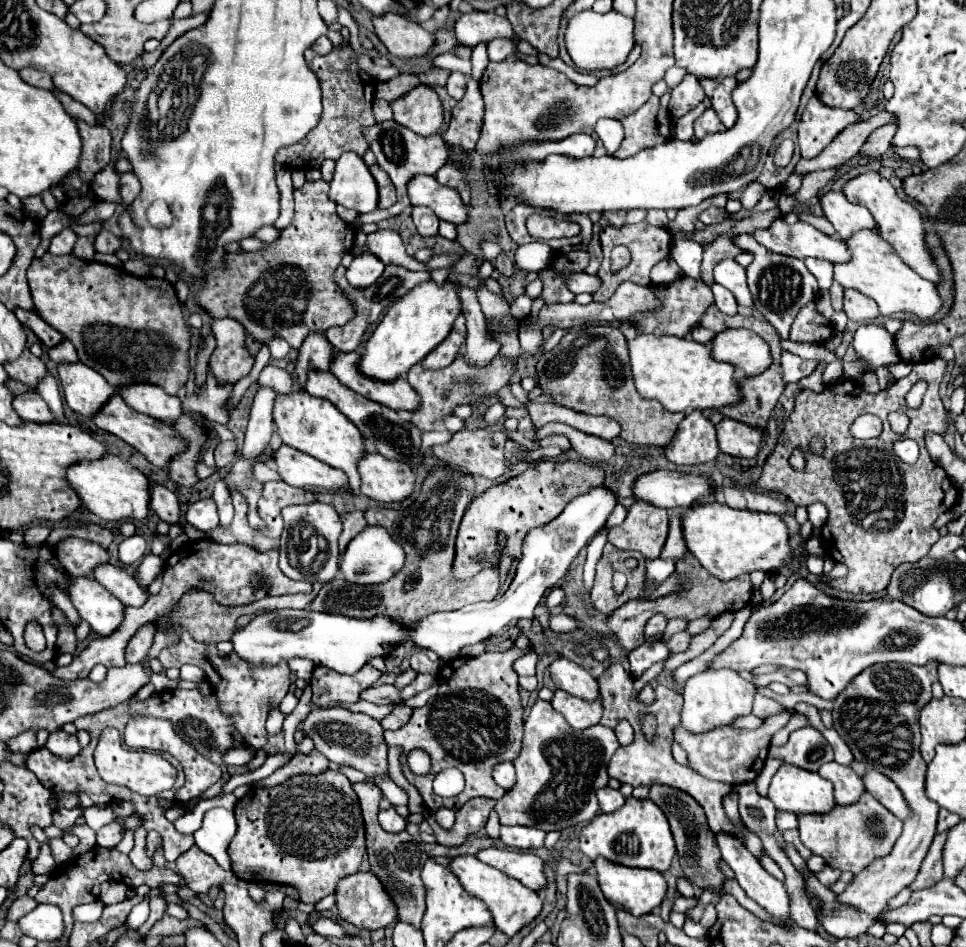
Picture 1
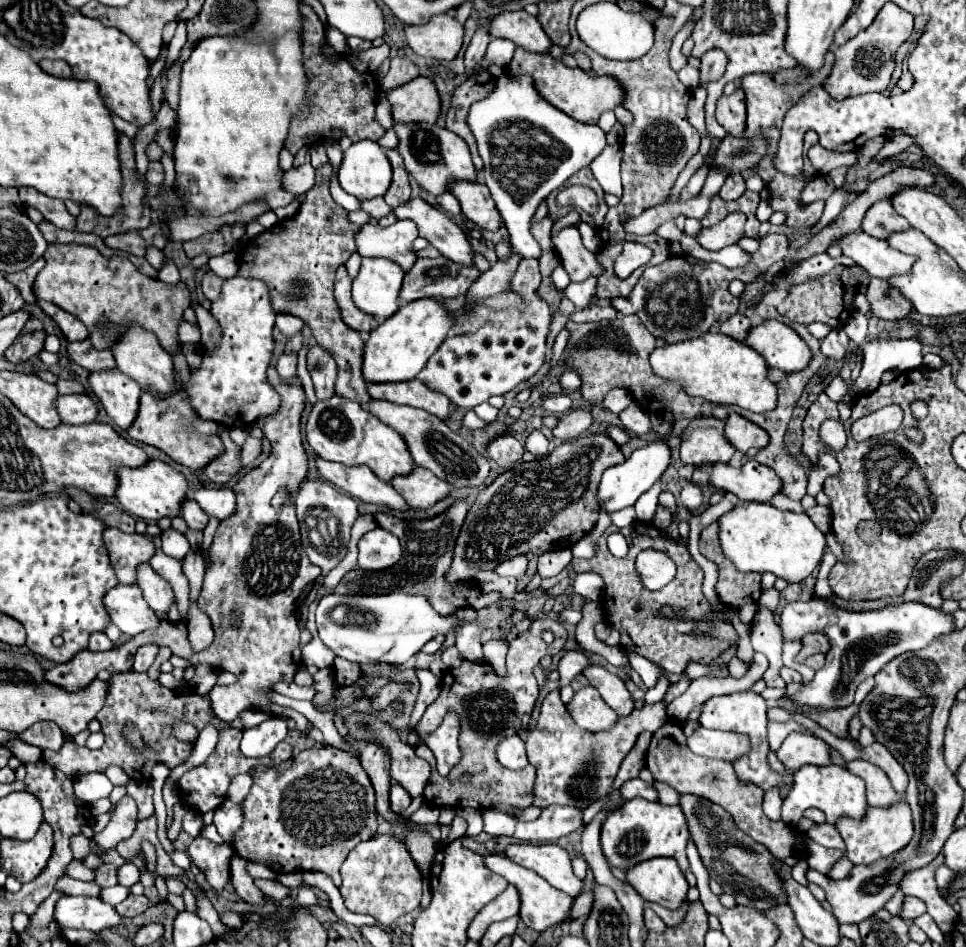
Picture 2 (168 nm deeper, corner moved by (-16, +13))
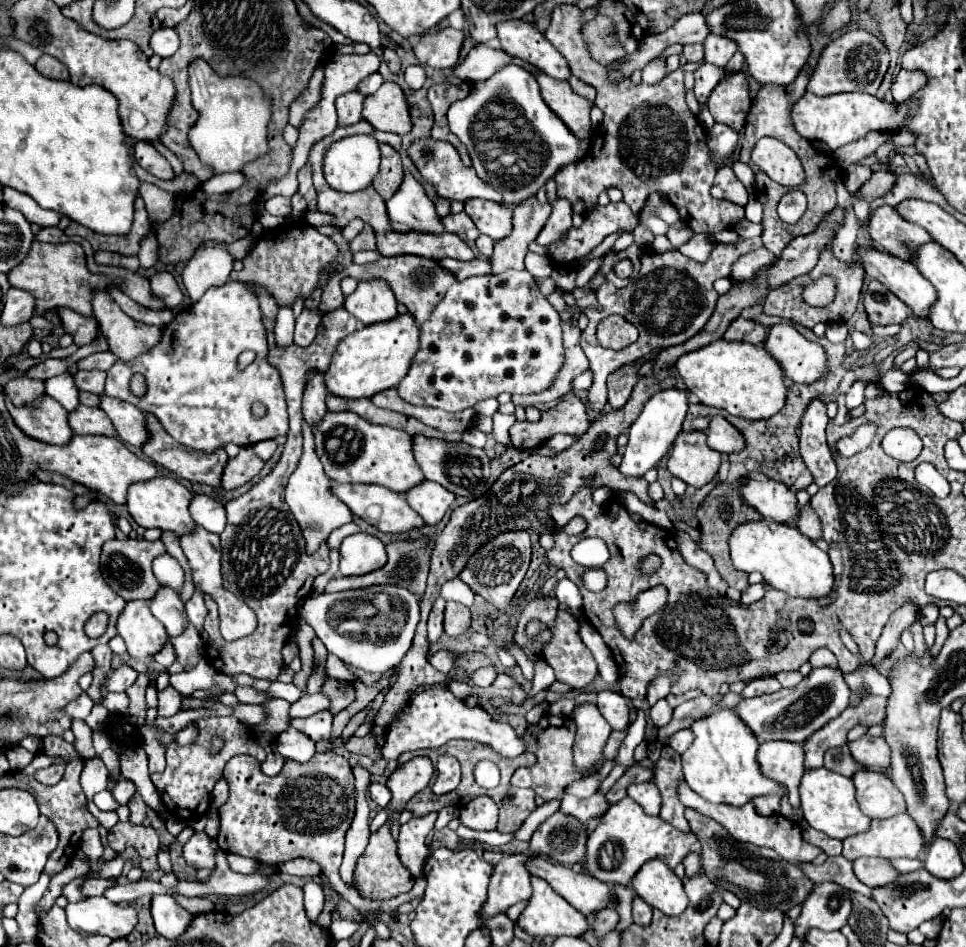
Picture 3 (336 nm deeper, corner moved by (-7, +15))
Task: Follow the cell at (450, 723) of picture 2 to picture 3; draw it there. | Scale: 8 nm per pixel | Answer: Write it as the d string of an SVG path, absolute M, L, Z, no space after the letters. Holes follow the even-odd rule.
M435 685L435 687L425 687L423 691L415 693L409 699L401 715L389 725L387 741L381 749L381 755L385 759L397 759L405 751L441 747L451 739L479 741L483 745L489 745L503 759L515 759L525 751L521 737L511 729L511 725L493 719L483 707L465 707L463 701L457 699L447 687Z

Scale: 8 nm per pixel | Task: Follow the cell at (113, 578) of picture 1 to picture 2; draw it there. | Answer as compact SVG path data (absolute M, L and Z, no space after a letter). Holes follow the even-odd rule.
M144 563L138 567L138 585L144 591L144 599L148 601L152 611L158 617L166 617L176 601L170 583L164 581L160 575L156 575L148 563Z

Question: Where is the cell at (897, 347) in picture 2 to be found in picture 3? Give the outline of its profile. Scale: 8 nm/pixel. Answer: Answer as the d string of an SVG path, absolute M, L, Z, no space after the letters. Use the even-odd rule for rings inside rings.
M855 381L851 385L851 389L847 391L847 409L859 407L865 401L865 387L867 387L867 381Z

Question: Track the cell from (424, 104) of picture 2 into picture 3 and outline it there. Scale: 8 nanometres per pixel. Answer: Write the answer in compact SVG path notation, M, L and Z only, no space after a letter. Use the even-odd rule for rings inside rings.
M389 81L383 83L377 93L367 95L363 119L367 119L377 131L407 135L411 131L411 111L403 89Z

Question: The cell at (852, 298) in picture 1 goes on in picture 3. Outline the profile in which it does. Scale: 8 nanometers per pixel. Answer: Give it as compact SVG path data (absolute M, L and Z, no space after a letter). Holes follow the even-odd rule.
M875 279L867 285L863 301L871 323L881 323L881 325L903 323L911 311L899 297L895 297L889 289L885 289Z

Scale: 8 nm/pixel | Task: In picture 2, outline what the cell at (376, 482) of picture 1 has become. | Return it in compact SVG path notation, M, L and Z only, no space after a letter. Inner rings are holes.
M416 467L406 477L392 479L392 487L414 509L430 509L432 505L442 501L452 491L446 481L438 479L432 471L424 467Z

